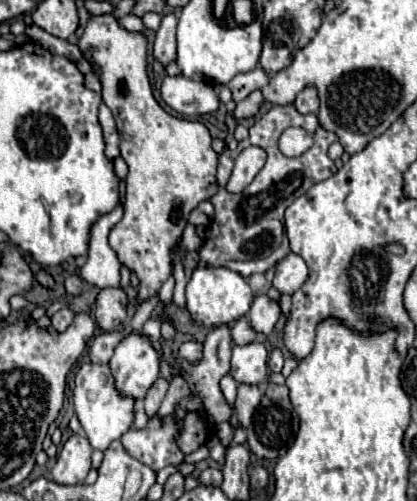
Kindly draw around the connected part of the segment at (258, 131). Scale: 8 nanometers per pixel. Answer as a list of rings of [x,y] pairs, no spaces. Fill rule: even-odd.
[[[272,106],[252,128],[250,128],[250,136],[242,142],[238,142],[236,150],[224,150],[218,158],[218,186],[220,190],[210,198],[210,202],[214,204],[214,220],[208,228],[208,234],[204,238],[204,244],[200,248],[200,260],[204,260],[208,266],[226,266],[228,262],[234,260],[260,260],[260,258],[268,258],[282,242],[284,236],[284,210],[302,194],[308,192],[308,188],[312,188],[314,184],[330,178],[336,172],[334,162],[328,158],[328,146],[332,142],[336,142],[336,134],[334,132],[326,132],[318,126],[316,114],[298,114],[296,108],[290,106]],[[290,126],[302,126],[308,132],[314,134],[314,146],[304,152],[298,158],[286,158],[280,150],[278,150],[278,136],[282,134],[282,130],[290,128]],[[246,144],[250,146],[260,146],[262,150],[266,150],[268,160],[264,164],[264,168],[258,172],[258,176],[254,178],[254,182],[244,188],[240,194],[230,194],[224,186],[232,174],[234,168],[234,158],[246,148]]]

